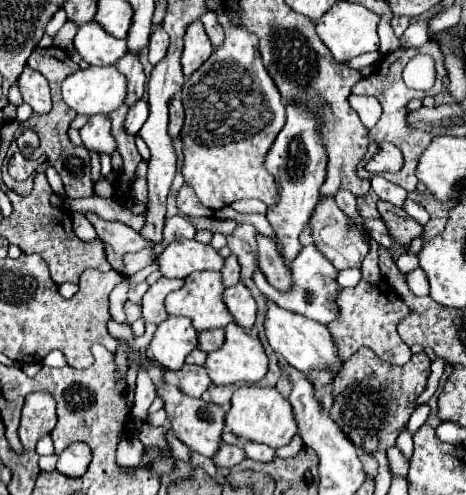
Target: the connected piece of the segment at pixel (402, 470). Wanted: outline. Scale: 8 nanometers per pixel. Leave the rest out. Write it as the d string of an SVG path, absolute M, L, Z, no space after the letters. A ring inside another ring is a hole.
M396 446L388 449L388 469L390 469L390 475L392 477L406 477L408 475L408 459L400 453L400 449L396 449Z

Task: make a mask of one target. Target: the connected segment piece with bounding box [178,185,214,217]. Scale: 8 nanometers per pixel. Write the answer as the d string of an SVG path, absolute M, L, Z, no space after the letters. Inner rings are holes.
M182 185L178 193L178 209L190 217L212 217L214 215L214 211L210 211L208 207L202 207L202 203L198 201L190 185Z

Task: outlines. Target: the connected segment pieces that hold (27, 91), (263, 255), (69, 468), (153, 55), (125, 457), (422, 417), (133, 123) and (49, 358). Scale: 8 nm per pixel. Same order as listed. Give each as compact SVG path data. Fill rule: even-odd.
M22 73L18 79L22 101L28 103L34 113L48 113L52 109L50 103L50 87L42 73Z
M258 235L258 265L274 289L278 291L292 289L290 267L284 263L284 257L278 253L278 249L270 245L270 239L262 235Z
M72 443L58 455L56 471L66 477L82 477L92 461L92 451L86 443Z
M162 27L154 29L152 35L150 35L150 45L148 45L148 61L152 65L156 65L164 55L166 55L166 49L168 49L168 35Z
M122 437L120 445L116 452L116 460L120 467L138 467L142 463L142 443L138 441L138 437Z
M420 405L420 407L416 407L414 413L412 413L412 417L410 417L410 421L408 421L408 429L410 429L412 433L416 433L418 427L426 423L428 413L430 413L430 407L428 407L428 405Z
M138 101L134 107L130 107L126 121L124 121L124 129L132 135L138 135L138 131L146 123L146 119L148 119L148 105L146 105L146 101Z
M51 351L42 361L44 365L50 367L64 367L67 365L66 359L61 351Z

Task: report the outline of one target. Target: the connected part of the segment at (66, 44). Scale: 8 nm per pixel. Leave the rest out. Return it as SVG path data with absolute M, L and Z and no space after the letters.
M66 21L64 27L58 31L58 35L56 35L56 39L54 39L54 45L62 47L64 51L74 51L74 47L72 47L74 35L76 35L76 25L74 25L72 21Z

